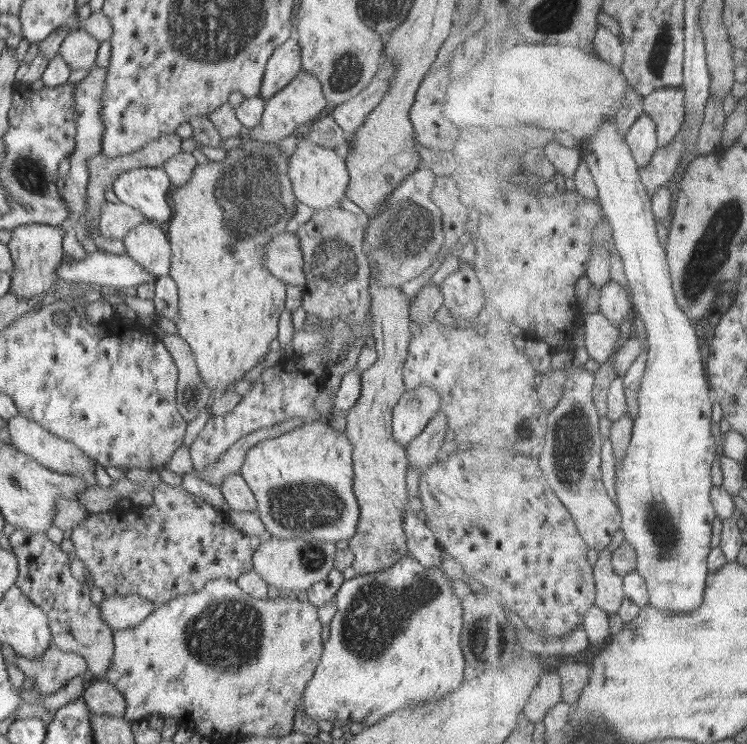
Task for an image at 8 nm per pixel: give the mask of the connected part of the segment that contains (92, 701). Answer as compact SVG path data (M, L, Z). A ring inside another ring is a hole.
M104 679L84 689L81 698L86 702L90 713L124 718L124 711L126 711L124 696Z

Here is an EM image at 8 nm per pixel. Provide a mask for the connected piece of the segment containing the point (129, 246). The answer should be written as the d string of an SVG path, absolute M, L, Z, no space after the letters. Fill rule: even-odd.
M147 219L146 222L134 226L123 238L128 257L134 258L148 274L152 276L170 275L171 246L163 225Z

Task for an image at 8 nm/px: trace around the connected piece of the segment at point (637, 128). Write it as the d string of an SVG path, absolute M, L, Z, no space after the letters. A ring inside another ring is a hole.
M644 114L640 117L626 137L641 167L650 165L662 147L659 126L652 115Z

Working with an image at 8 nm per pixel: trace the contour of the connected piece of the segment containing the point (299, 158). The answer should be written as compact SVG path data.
M303 138L296 145L294 154L290 156L287 172L292 184L293 194L300 203L304 203L306 206L314 209L340 208L340 201L346 198L349 173L345 156L338 154L334 148L323 148L310 139Z

